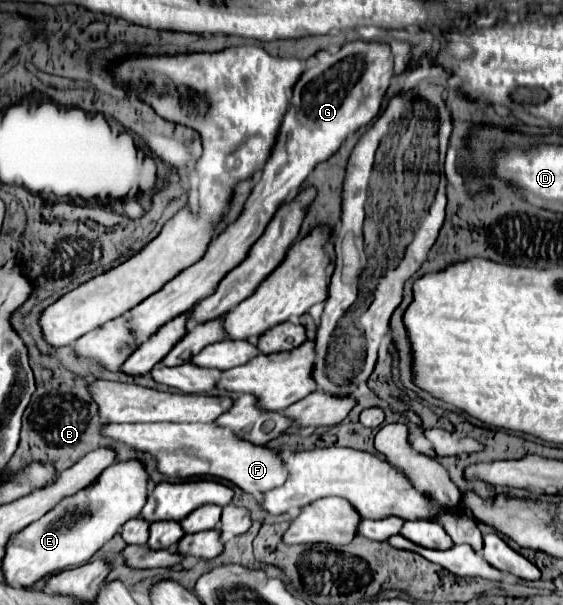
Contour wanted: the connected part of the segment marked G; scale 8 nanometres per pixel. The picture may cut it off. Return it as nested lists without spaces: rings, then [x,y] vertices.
[[[357,40],[345,44],[335,54],[319,50],[315,58],[317,64],[305,70],[293,86],[293,96],[279,126],[275,146],[261,170],[261,176],[251,196],[245,202],[243,214],[209,244],[205,256],[199,262],[185,268],[159,292],[155,292],[131,310],[129,324],[139,344],[155,334],[165,322],[187,312],[203,298],[211,296],[223,276],[239,262],[243,262],[249,248],[265,232],[265,226],[277,212],[279,204],[287,200],[289,194],[295,194],[309,176],[309,172],[319,162],[325,162],[349,134],[357,132],[361,126],[367,126],[377,116],[383,96],[393,78],[393,54],[389,44]]]

